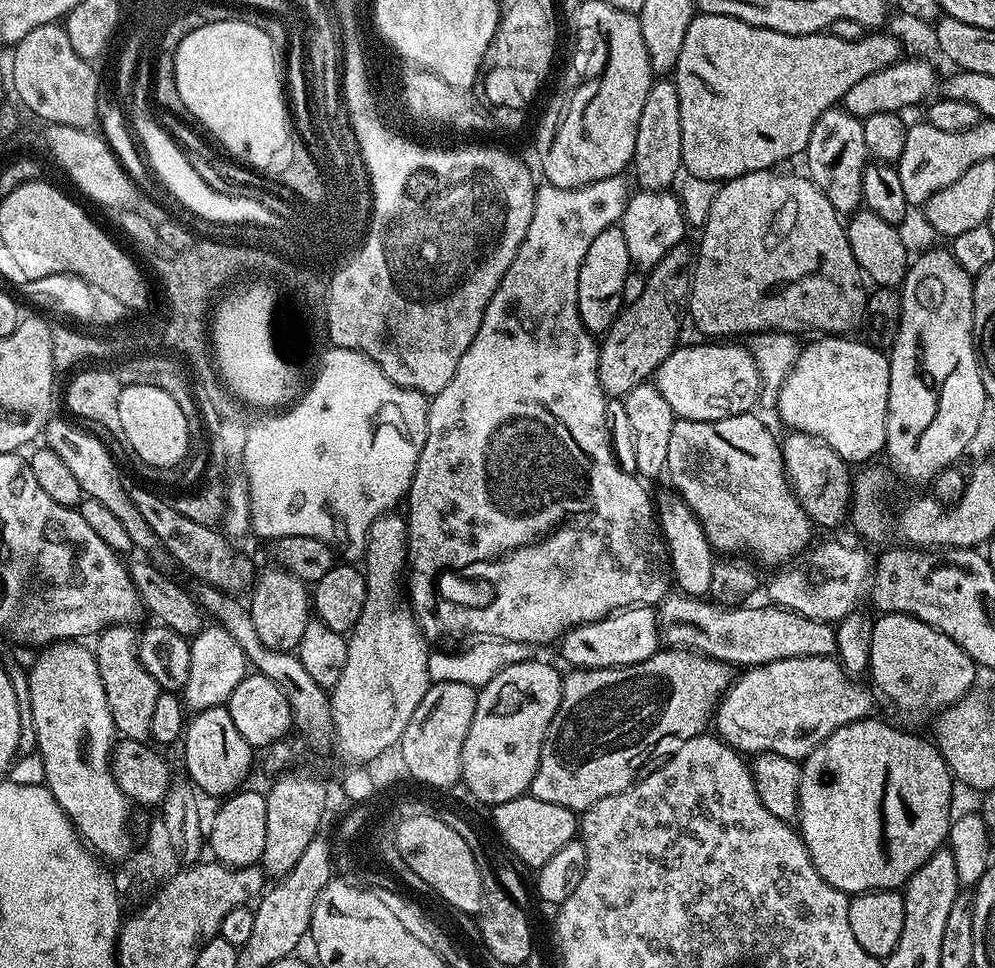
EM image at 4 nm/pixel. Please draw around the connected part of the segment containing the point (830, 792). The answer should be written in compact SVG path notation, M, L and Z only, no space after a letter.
M865 718L855 720L853 724L842 726L834 730L817 748L805 758L800 764L800 785L798 786L798 798L800 799L800 810L798 813L798 831L804 840L806 850L822 878L830 882L838 890L849 894L862 892L878 892L881 890L900 890L908 883L909 878L919 870L923 864L933 856L939 848L945 847L948 838L950 821L953 819L952 812L952 784L954 777L948 769L948 764L937 750L931 739L923 740L912 732L903 732L892 724L877 718Z

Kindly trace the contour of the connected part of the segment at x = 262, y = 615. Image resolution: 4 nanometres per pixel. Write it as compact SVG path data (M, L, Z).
M271 567L255 577L250 588L252 601L248 600L246 607L258 637L270 650L292 652L300 646L303 631L310 621L310 588L285 568Z

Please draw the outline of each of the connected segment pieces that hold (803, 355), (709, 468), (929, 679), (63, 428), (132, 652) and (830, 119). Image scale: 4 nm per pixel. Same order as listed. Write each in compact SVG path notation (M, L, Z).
M824 334L821 335L819 338L816 339L820 339L820 340L816 340L813 342L813 344L807 344L805 343L803 345L803 347L801 347L800 350L800 355L796 357L796 361L794 362L794 366L792 367L792 369L786 374L786 378L784 379L784 381L782 382L782 386L780 387L779 392L775 393L774 396L774 400L776 400L776 412L778 415L780 415L780 420L782 423L785 424L785 429L794 431L794 432L804 432L805 434L807 434L810 437L813 437L817 440L822 440L824 441L825 444L828 444L831 446L831 448L833 448L833 450L835 450L835 452L837 452L839 454L839 456L841 456L849 465L855 466L855 464L860 464L863 465L865 462L868 461L864 461L863 460L868 460L871 458L871 456L876 456L881 453L883 453L885 451L886 448L886 414L888 413L888 399L890 398L890 370L888 369L888 361L889 361L889 357L887 355L885 355L885 353L883 351L881 351L881 349L878 348L873 348L871 344L865 342L863 339L860 340L847 340L847 335L844 334Z
M752 412L710 422L677 419L674 430L670 430L666 476L672 479L674 491L699 518L706 538L717 553L747 553L757 565L779 566L800 555L813 539L814 525L788 485L777 437L772 437L771 430Z
M890 612L879 619L872 626L868 672L875 691L879 695L881 692L894 707L916 716L923 712L936 714L973 691L978 665L946 638L946 634L918 618L903 616L901 612Z
M49 419L44 425L42 440L46 447L58 454L66 464L71 474L78 480L78 486L83 495L90 500L102 502L106 510L117 516L118 522L126 526L126 534L130 534L130 542L133 549L141 548L144 552L160 552L161 544L155 536L154 531L146 524L146 521L138 512L138 508L131 501L126 486L120 482L120 472L116 469L116 464L112 461L112 456L108 453L108 448L96 436L91 436L88 432L83 432L80 428L71 428L64 420Z
M127 623L105 628L95 637L94 655L98 662L98 674L102 678L102 690L106 690L112 724L117 733L126 740L147 741L150 737L150 718L162 689L142 666L136 653L137 633L132 633L128 628L131 627Z
M833 106L821 114L818 122L814 122L814 130L808 139L806 175L816 183L818 190L822 190L822 194L826 194L826 198L830 198L830 206L834 206L834 210L841 214L856 212L864 199L862 178L864 166L869 163L870 157L863 129L864 121L861 117L851 116L843 107Z

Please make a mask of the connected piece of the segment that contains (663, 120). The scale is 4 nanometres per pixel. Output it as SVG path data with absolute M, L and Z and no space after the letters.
M672 78L653 79L642 118L638 118L638 138L634 138L631 167L636 168L636 180L641 189L663 192L677 183L682 172L682 118L678 114L678 90Z

